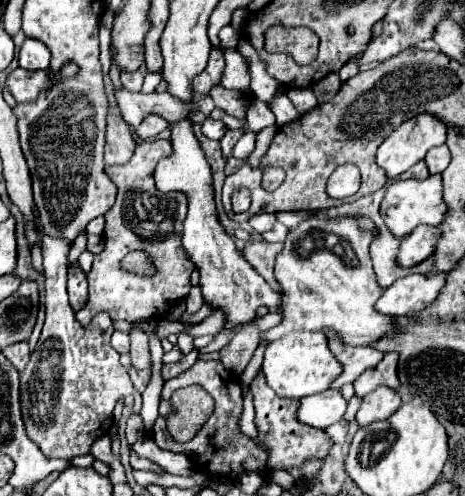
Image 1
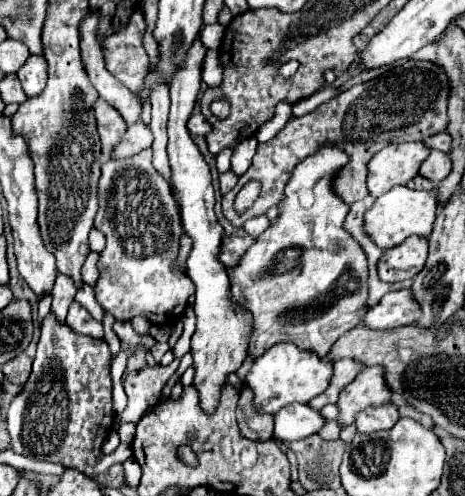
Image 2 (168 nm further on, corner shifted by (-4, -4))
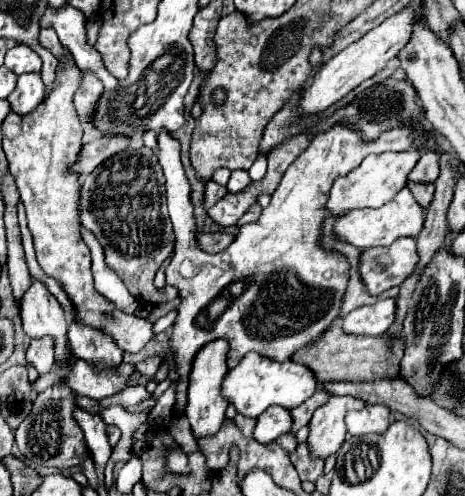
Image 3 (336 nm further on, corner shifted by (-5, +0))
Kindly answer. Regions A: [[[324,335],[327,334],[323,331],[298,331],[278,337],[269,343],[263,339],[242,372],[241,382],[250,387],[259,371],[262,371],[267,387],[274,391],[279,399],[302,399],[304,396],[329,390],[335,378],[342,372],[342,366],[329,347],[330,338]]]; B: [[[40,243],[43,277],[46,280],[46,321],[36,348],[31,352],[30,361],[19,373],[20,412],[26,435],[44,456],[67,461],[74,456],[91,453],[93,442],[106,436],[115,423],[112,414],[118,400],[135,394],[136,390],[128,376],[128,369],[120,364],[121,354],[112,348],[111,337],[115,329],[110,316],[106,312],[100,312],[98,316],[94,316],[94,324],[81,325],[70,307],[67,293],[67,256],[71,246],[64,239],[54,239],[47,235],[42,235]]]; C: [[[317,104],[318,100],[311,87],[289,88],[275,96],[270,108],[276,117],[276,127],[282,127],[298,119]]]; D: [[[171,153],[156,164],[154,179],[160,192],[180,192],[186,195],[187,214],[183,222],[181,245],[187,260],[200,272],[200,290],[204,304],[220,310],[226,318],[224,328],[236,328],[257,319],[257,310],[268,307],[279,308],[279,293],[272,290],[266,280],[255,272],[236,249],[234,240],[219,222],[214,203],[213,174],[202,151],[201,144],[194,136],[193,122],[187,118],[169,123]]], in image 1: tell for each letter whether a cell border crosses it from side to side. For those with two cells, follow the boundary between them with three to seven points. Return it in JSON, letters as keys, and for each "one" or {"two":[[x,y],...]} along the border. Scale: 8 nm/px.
{"A":{"two":[[268,343],[262,352],[261,370]]},"B":"one","C":{"two":[[288,90],[289,100],[301,114]]},"D":"one"}

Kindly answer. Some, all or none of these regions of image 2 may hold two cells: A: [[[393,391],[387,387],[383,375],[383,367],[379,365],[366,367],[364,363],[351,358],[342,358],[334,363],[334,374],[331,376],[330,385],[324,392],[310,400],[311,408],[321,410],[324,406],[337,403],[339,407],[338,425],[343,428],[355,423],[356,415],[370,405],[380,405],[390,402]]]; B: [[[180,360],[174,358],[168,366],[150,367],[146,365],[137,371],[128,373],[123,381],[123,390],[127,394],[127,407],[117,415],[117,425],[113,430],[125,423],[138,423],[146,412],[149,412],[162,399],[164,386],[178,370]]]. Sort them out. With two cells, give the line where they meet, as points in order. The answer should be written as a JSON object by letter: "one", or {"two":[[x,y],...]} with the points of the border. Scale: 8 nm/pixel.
{"A":{"two":[[367,367],[343,389],[337,397],[337,402]]},"B":"one"}

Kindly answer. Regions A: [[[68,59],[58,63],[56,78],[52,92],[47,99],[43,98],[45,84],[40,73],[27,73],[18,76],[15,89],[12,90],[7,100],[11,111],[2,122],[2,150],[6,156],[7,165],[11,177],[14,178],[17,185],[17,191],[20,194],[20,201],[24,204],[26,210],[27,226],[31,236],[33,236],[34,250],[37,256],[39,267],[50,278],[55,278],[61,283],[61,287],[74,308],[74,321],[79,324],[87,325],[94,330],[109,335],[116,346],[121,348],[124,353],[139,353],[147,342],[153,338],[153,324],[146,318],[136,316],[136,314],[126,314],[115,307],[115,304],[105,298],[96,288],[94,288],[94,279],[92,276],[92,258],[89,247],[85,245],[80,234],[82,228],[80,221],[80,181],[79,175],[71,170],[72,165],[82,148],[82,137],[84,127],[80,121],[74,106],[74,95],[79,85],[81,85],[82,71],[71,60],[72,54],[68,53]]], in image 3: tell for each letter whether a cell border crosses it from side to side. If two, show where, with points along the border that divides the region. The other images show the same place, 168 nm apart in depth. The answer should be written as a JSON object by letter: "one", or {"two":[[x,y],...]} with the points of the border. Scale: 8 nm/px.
{"A":{"two":[[44,100],[26,115],[19,115],[15,111],[10,112]]}}

